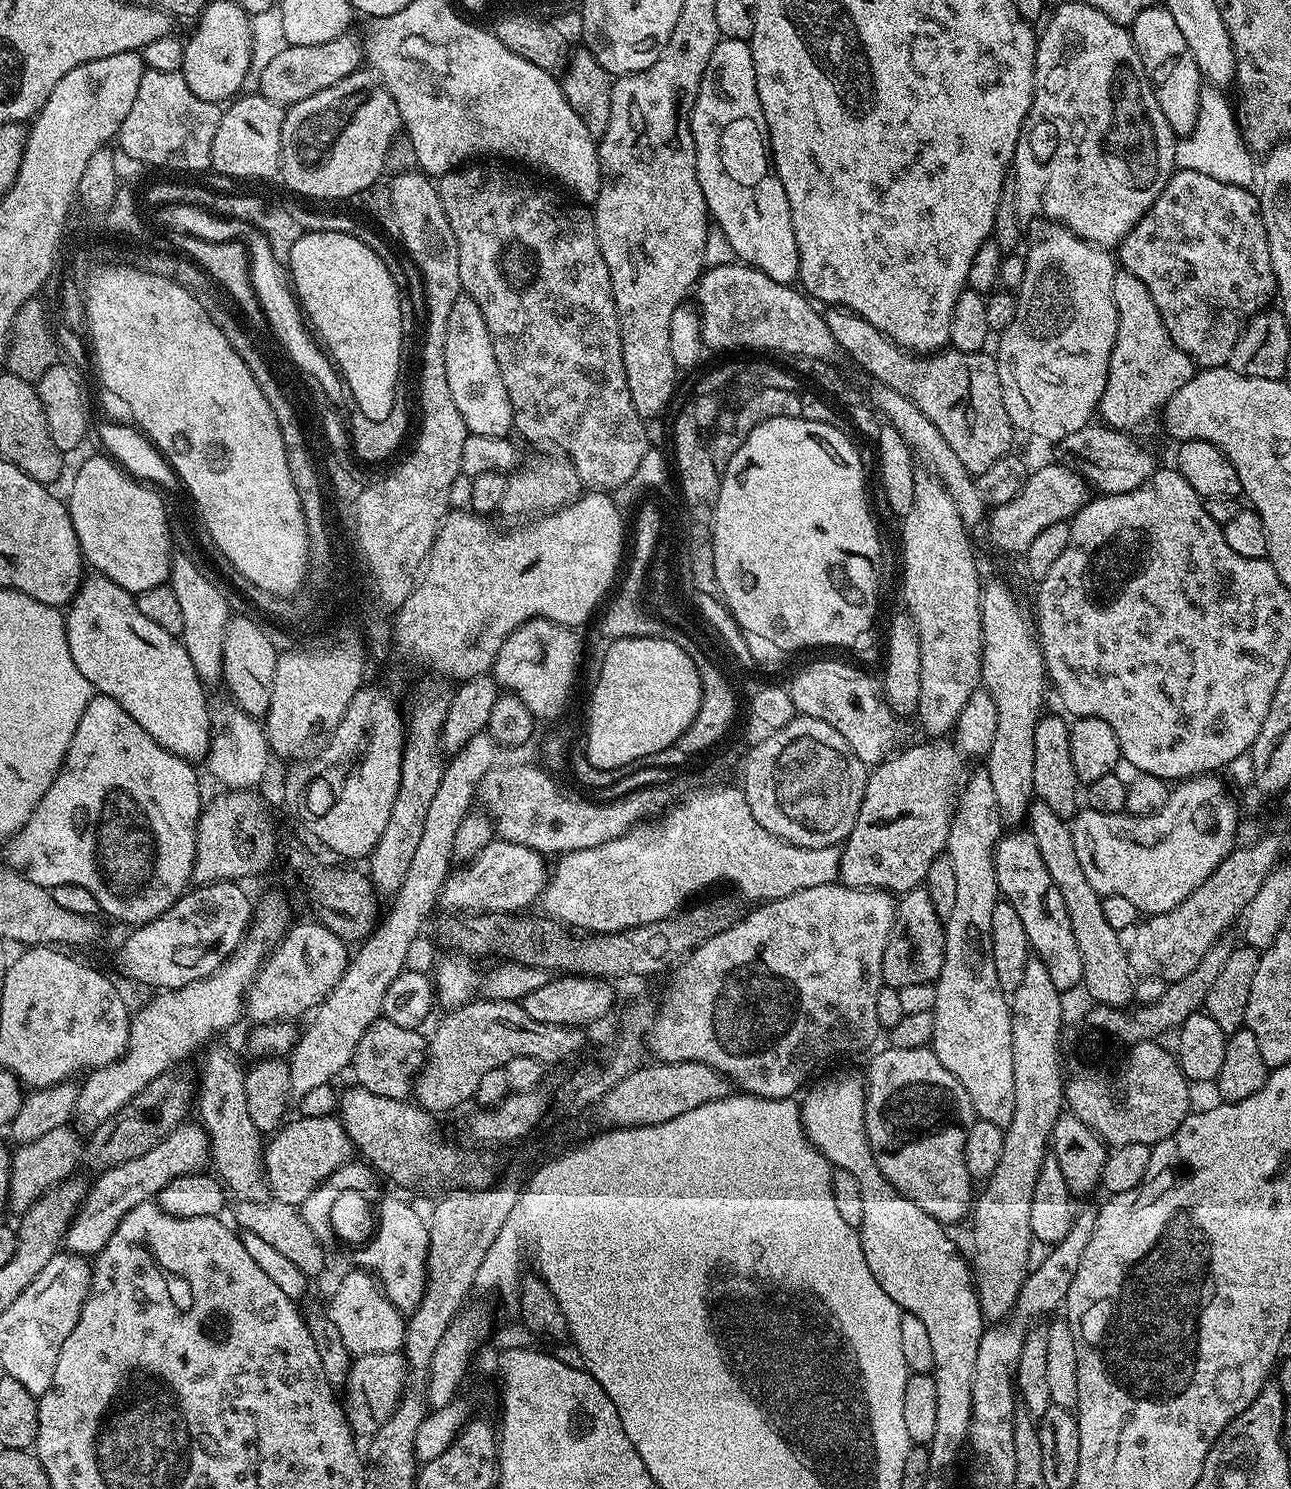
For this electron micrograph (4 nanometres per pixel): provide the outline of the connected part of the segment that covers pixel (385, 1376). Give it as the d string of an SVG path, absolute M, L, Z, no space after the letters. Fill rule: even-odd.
M400 1352L368 1354L351 1361L348 1380L342 1389L342 1407L348 1425L357 1437L370 1438L382 1430L386 1418L394 1414L396 1403L404 1395L409 1375L408 1362Z

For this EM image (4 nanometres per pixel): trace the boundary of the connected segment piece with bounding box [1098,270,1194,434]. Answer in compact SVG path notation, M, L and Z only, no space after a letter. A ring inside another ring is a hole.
M1117 271L1114 278L1114 306L1118 310L1118 334L1108 359L1106 390L1100 399L1098 416L1107 427L1132 434L1135 433L1135 428L1142 427L1155 412L1157 415L1158 410L1163 409L1164 403L1178 390L1182 390L1186 382L1190 382L1194 374L1194 365L1191 358L1182 350L1178 350L1178 346L1170 338L1158 314L1158 306L1154 306L1154 298L1150 298L1150 290L1146 290L1146 286L1142 286L1142 282L1134 278L1134 274Z

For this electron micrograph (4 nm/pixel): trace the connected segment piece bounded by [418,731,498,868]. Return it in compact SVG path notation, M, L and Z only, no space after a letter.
M487 731L478 733L462 750L456 752L452 762L444 764L442 782L438 782L438 791L430 802L430 810L426 810L426 822L422 822L422 838L418 838L418 851L426 856L434 856L442 860L450 868L454 857L454 834L458 834L458 826L462 826L462 818L467 816L473 805L475 790L484 775L497 763L498 745Z

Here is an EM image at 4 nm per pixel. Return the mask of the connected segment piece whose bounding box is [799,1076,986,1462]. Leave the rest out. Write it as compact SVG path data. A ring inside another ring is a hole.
M828 1076L825 1080L818 1080L803 1093L804 1100L799 1101L800 1124L804 1128L804 1135L828 1159L833 1169L841 1168L858 1178L858 1186L862 1189L862 1226L858 1231L862 1254L866 1254L866 1266L870 1266L870 1274L878 1278L878 1286L882 1286L882 1290L894 1298L901 1313L909 1312L914 1314L914 1318L922 1318L922 1326L926 1326L930 1334L930 1347L934 1349L934 1366L930 1374L934 1378L934 1386L938 1386L938 1430L930 1445L930 1455L936 1462L952 1460L956 1451L965 1447L968 1438L968 1427L972 1421L974 1362L978 1362L978 1346L986 1329L969 1261L965 1253L963 1256L956 1250L955 1242L944 1233L947 1232L945 1225L930 1218L926 1210L914 1206L910 1198L894 1190L894 1186L886 1182L882 1170L878 1170L878 1162L874 1162L866 1134L865 1081L856 1076Z

